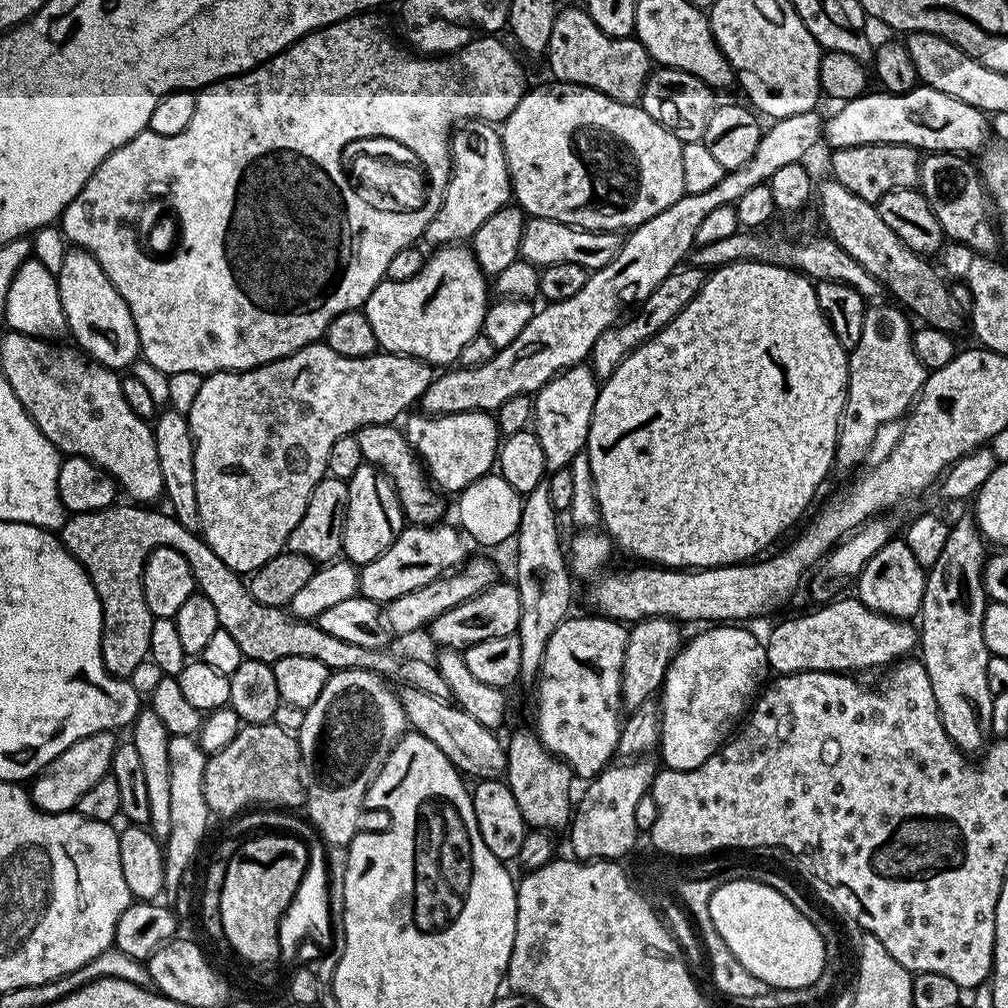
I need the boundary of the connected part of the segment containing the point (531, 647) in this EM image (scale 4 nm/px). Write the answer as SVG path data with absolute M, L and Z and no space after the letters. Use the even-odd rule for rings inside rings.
M547 479L543 480L528 492L523 499L524 506L515 544L518 548L516 558L516 577L514 583L522 598L522 618L516 627L516 635L522 642L521 677L535 677L540 671L546 642L550 642L550 634L558 630L563 620L569 619L568 607L572 604L572 583L574 578L568 558L560 542L558 532L559 515L550 502L550 490Z

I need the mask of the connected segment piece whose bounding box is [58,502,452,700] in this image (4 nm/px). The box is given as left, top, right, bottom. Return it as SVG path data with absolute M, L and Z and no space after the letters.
M113 502L109 508L99 508L89 512L73 512L65 519L64 524L58 530L64 549L71 554L86 570L90 582L100 599L102 606L102 662L111 676L121 678L135 677L135 672L139 670L140 663L149 659L150 650L150 630L154 619L150 606L146 606L146 594L144 593L144 561L147 560L156 548L173 548L183 554L183 557L191 566L191 573L194 574L197 591L213 603L214 610L217 611L220 628L226 630L233 636L234 642L242 650L245 659L262 661L267 664L275 664L282 658L301 655L308 658L316 658L331 671L342 669L366 669L376 675L386 678L396 676L403 685L422 690L424 693L432 694L436 698L443 700L451 699L450 690L446 678L442 677L441 672L433 663L428 663L422 658L404 658L388 652L386 648L368 648L355 646L353 643L343 642L342 639L335 638L332 634L326 634L313 621L296 619L285 609L264 606L257 599L254 599L248 590L247 583L243 577L236 573L220 558L210 550L210 546L204 541L203 535L195 531L186 529L178 522L175 517L167 511L159 512L156 506L141 506L136 502Z

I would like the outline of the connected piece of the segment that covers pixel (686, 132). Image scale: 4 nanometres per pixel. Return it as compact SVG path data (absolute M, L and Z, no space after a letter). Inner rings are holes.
M656 66L651 69L639 98L639 105L654 122L662 122L680 143L694 144L704 139L704 131L710 122L710 114L718 107L717 93L694 74L677 68Z

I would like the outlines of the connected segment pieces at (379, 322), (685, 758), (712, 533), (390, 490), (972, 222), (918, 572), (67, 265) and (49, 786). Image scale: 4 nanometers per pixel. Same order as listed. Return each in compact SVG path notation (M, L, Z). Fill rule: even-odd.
M462 244L443 245L433 252L433 256L429 255L425 259L424 268L414 278L385 279L381 282L372 291L362 310L366 318L370 318L377 345L383 351L418 357L430 365L442 368L457 363L463 347L483 331L485 314L490 303L490 286L471 247Z
M720 622L705 628L708 629L698 633L689 644L687 641L670 662L659 699L661 713L658 752L664 755L663 763L674 770L694 770L722 747L757 699L765 683L764 675L769 675L770 672L765 641L761 637L759 640L748 629L751 627Z
M740 260L737 264L725 264L724 267L715 269L705 279L702 290L670 322L665 326L658 335L650 338L645 344L639 344L631 354L621 362L614 374L599 385L597 401L594 402L593 418L589 424L589 434L586 451L589 457L590 470L593 472L593 484L596 491L597 504L600 507L600 519L603 527L609 536L617 545L620 544L628 552L633 552L636 556L641 556L641 561L647 562L652 566L663 566L664 568L719 568L722 564L742 564L767 553L772 543L782 535L788 527L796 523L800 516L807 510L808 503L816 496L816 491L820 488L820 483L828 476L828 471L833 471L836 462L836 439L840 433L840 415L844 412L844 401L848 399L848 352L838 342L834 330L828 325L828 319L825 318L824 312L818 306L816 297L816 284L809 277L791 269L779 268L773 264L759 264L757 260Z
M365 466L355 472L348 479L348 505L344 519L344 546L343 555L352 564L359 566L374 562L378 554L390 550L398 534L406 526L406 517L396 487L383 472Z
M941 152L939 154L928 154L920 161L919 191L923 192L930 210L934 210L934 218L942 226L945 237L949 241L964 244L967 248L973 248L975 252L985 254L995 253L995 248L1002 244L997 225L994 223L993 213L990 211L990 197L984 188L984 182L975 163L971 159L955 152Z
M893 538L882 546L882 550L878 550L878 554L874 554L874 558L870 558L870 562L866 562L854 581L855 595L870 610L894 620L911 621L920 615L925 575L925 568L920 565L918 558L914 558L904 539Z
M69 250L66 258L62 258L62 270L58 273L56 281L58 282L58 294L62 298L62 310L66 314L68 332L76 339L73 340L75 347L79 348L84 355L89 356L91 360L97 360L104 368L131 369L140 356L138 330L134 326L130 306L126 306L122 294L118 294L118 290L114 286L114 282L110 282L110 278L106 278L102 266L98 266L98 262L89 252Z
M112 732L90 734L86 738L74 742L74 746L62 750L62 754L58 754L58 758L54 758L43 770L37 772L31 781L30 795L33 804L44 812L73 811L78 798L82 798L82 794L86 794L86 790L90 790L90 786L94 786L94 782L109 775L112 756L116 752L118 743L117 737L114 737Z

